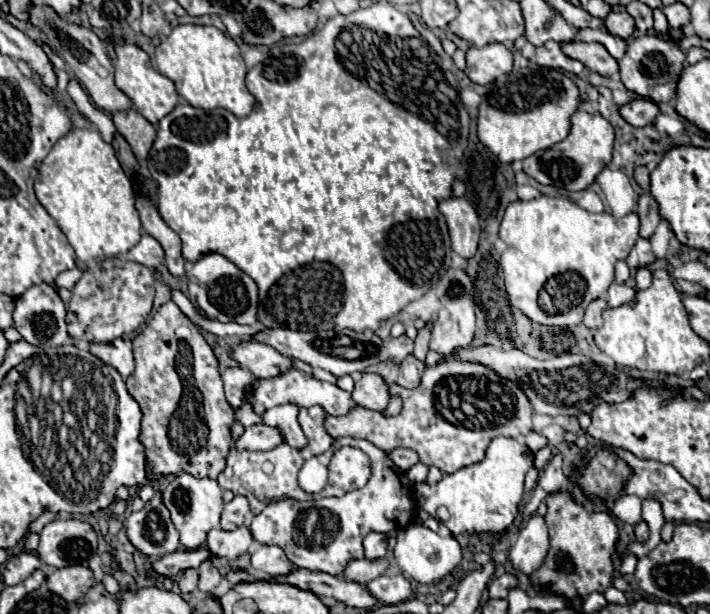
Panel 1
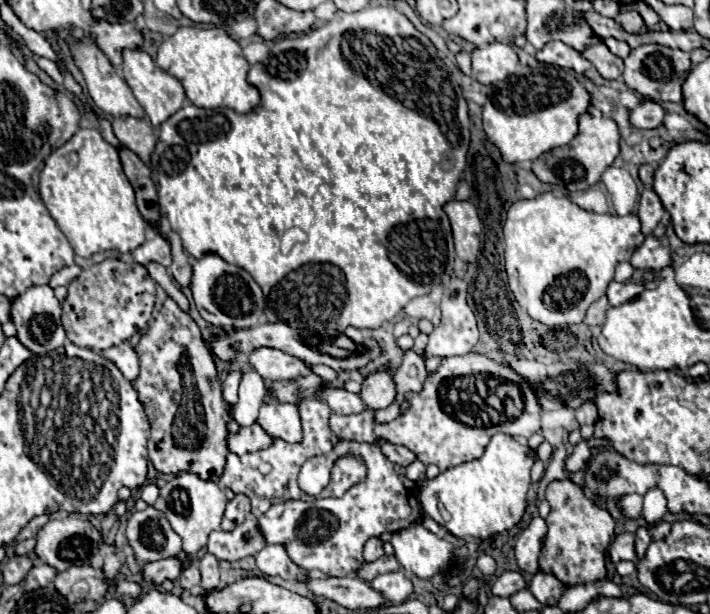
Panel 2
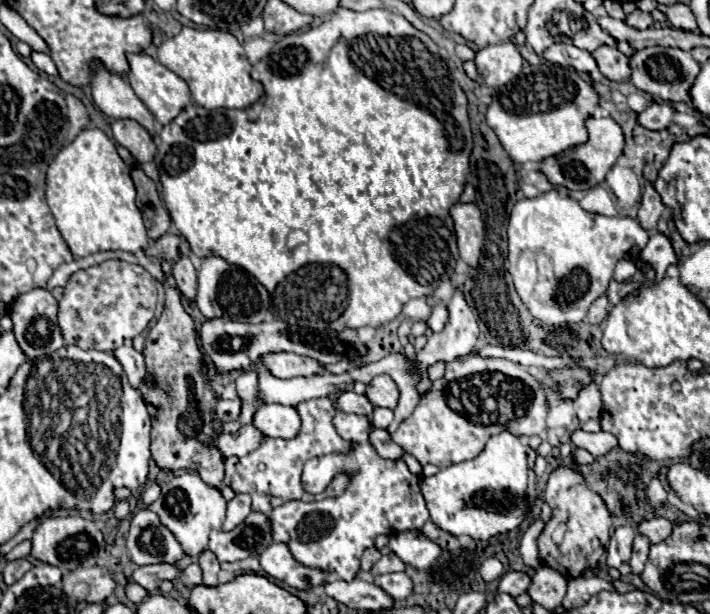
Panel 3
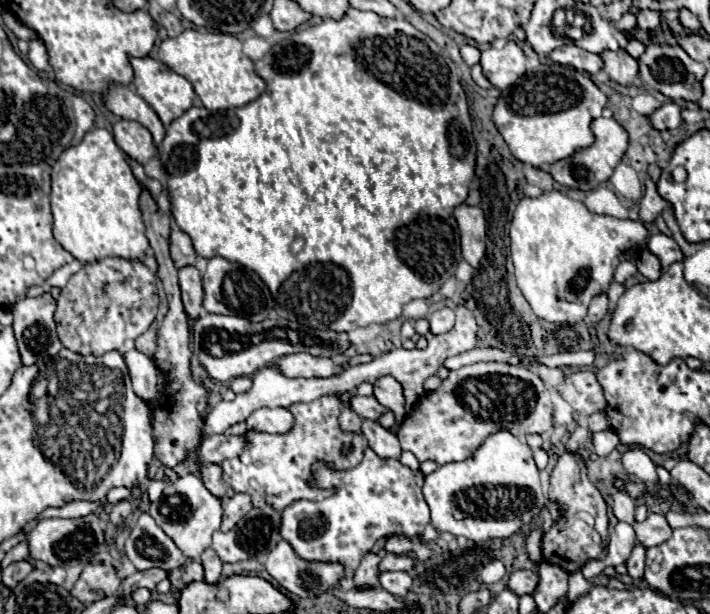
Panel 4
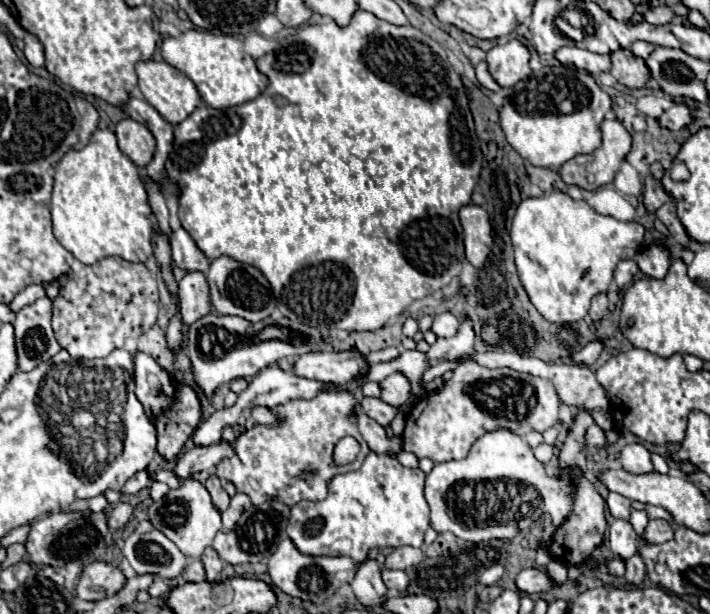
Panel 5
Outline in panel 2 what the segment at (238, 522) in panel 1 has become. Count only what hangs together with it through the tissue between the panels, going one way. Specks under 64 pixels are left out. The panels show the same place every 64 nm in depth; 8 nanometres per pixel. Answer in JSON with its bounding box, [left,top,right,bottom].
[222,494,250,530]

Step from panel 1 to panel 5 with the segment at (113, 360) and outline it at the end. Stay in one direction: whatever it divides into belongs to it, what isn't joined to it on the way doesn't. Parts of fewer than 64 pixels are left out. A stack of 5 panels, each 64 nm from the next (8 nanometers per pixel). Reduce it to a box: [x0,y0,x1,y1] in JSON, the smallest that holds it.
[134,352,176,420]

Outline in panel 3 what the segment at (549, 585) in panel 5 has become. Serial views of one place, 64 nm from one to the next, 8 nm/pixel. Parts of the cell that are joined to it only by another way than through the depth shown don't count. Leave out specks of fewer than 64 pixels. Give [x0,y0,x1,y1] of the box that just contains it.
[498,572,532,596]

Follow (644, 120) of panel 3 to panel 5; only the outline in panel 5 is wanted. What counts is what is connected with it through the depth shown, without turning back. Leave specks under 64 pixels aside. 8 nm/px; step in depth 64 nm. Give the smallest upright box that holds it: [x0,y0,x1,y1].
[658,104,692,130]

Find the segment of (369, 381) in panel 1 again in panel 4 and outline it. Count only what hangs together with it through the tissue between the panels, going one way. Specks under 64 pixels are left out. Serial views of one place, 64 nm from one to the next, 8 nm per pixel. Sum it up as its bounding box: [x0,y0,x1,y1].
[374,376,406,435]

